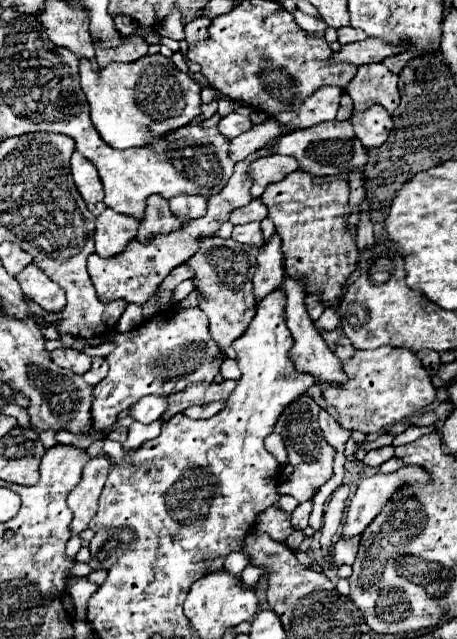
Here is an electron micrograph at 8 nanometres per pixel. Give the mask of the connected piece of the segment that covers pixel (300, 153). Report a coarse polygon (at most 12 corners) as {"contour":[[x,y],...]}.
{"contour":[[348,120],[282,134],[272,154],[316,176],[349,173],[356,238],[366,152]]}

